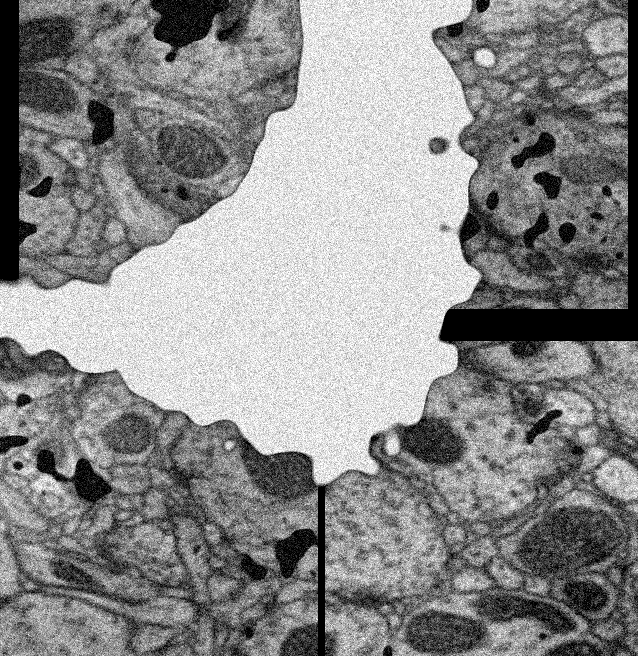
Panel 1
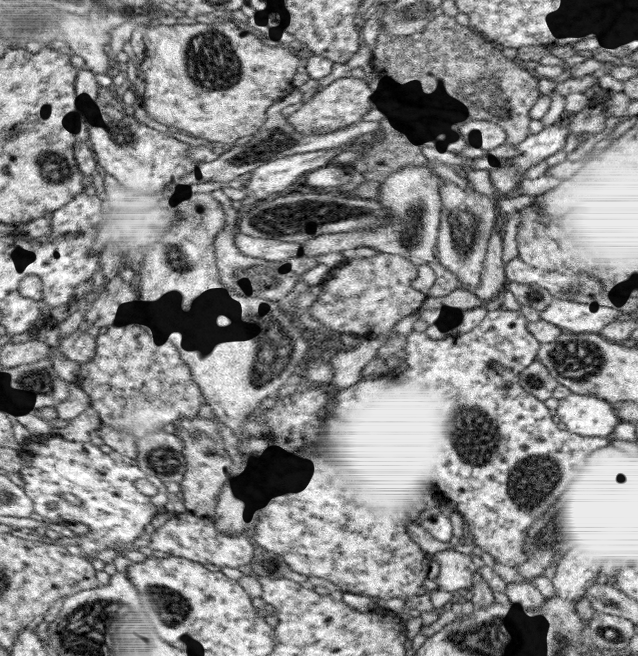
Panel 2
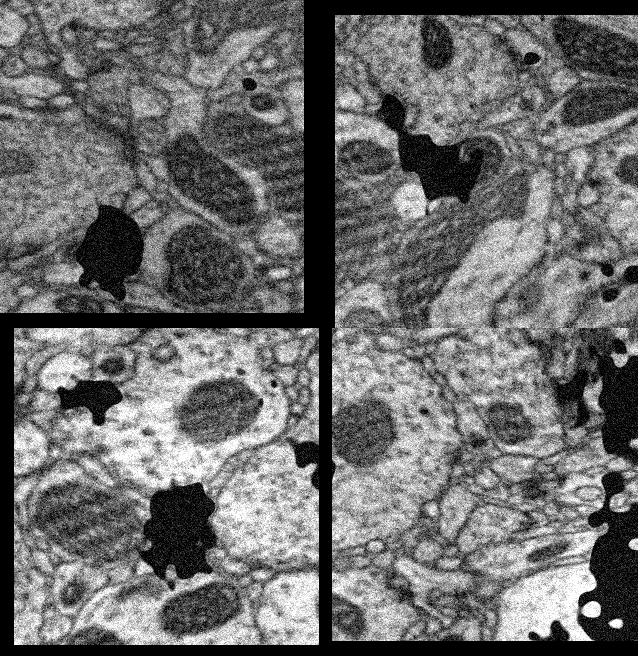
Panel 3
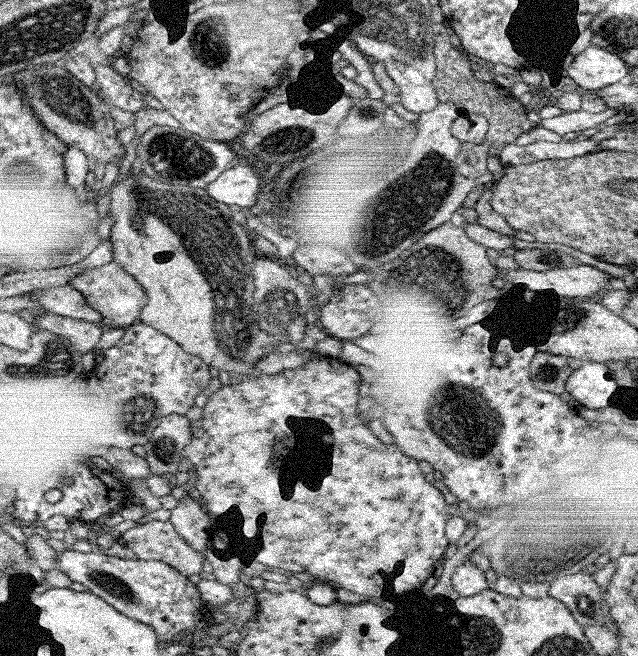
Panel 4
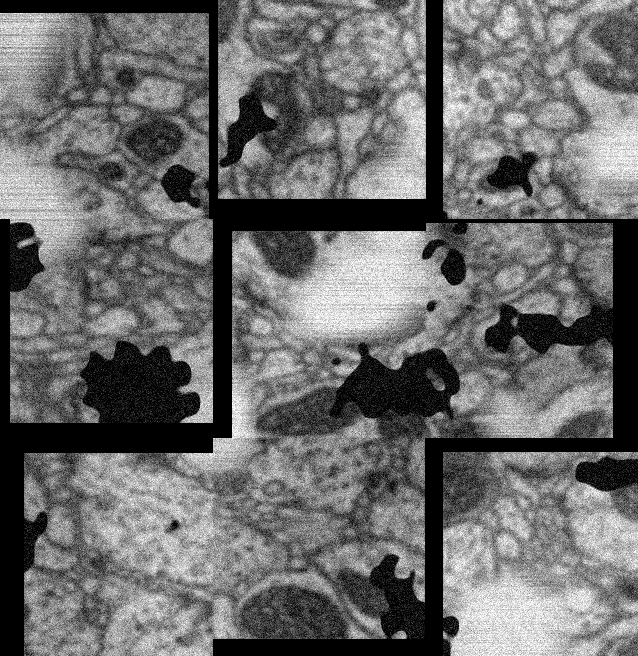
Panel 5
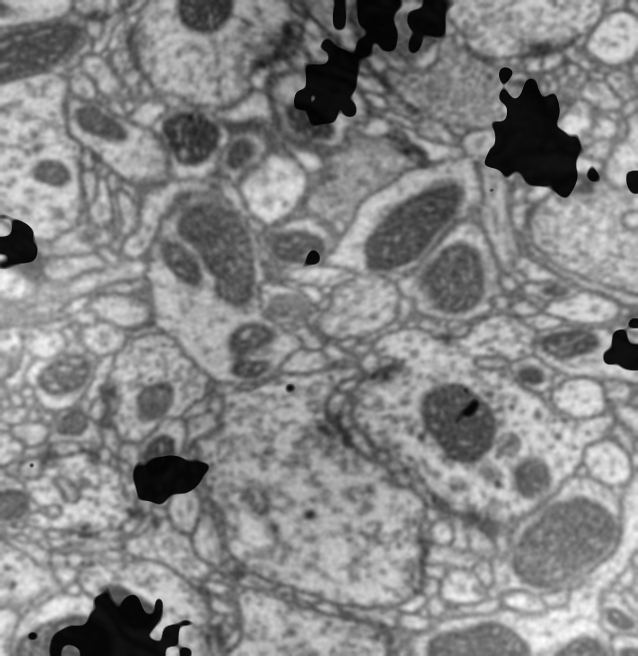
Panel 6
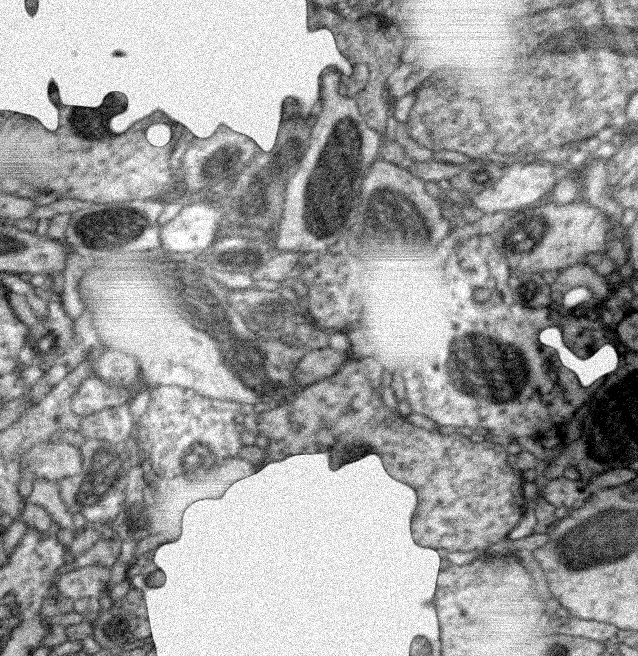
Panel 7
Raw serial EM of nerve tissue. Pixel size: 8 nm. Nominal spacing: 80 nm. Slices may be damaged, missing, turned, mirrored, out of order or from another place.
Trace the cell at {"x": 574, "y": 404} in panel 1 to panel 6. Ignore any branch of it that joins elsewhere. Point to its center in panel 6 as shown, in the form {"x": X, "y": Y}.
{"x": 580, "y": 396}

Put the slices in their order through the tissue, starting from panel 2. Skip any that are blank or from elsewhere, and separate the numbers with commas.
2, 5, 6, 7, 4, 3, 1

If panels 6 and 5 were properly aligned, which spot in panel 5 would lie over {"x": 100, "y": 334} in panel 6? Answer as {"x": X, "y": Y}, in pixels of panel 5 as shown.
{"x": 527, "y": 133}

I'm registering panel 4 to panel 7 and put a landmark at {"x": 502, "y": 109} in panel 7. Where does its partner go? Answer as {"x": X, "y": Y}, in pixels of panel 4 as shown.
{"x": 584, "y": 216}

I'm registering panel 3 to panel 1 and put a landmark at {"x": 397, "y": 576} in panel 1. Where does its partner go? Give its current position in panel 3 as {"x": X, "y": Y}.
{"x": 257, "y": 543}

